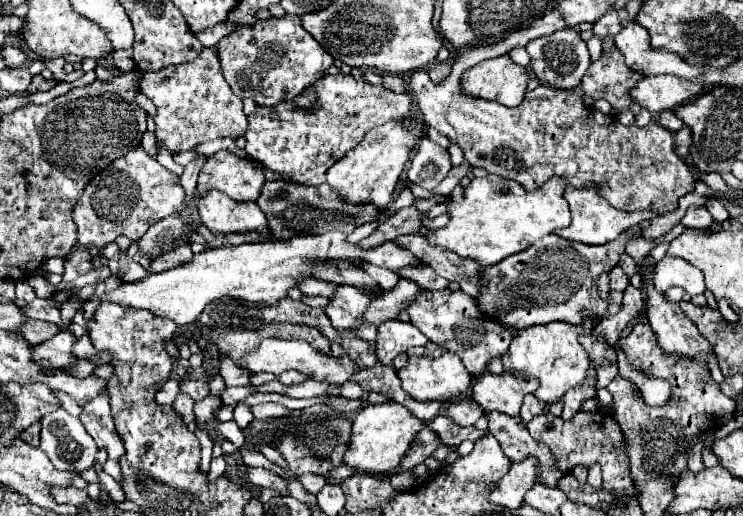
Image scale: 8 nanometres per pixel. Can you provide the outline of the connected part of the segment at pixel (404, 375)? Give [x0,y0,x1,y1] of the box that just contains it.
[396,351,472,401]

